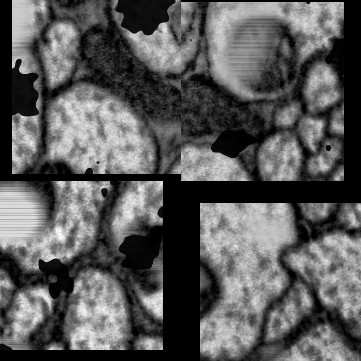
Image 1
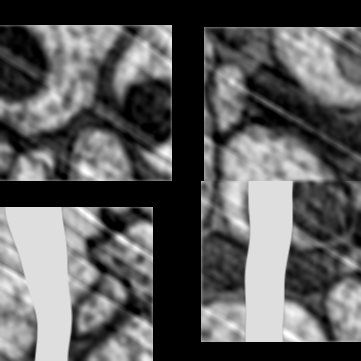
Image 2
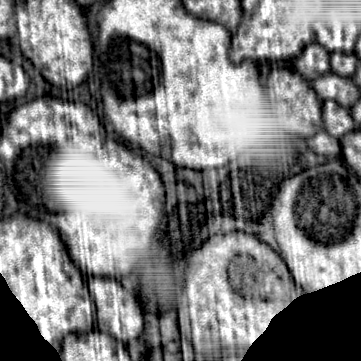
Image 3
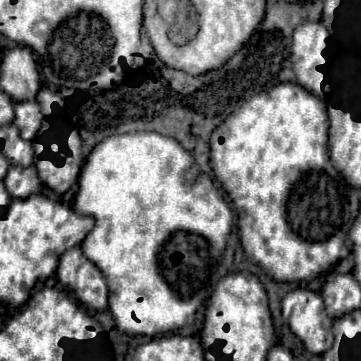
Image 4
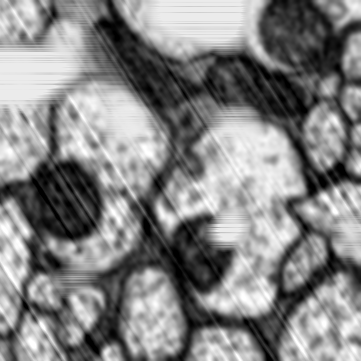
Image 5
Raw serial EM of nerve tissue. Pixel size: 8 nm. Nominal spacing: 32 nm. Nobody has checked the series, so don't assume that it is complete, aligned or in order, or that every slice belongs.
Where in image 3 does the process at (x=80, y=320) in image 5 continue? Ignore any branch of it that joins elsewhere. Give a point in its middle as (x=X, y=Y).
(x=3, y=78)

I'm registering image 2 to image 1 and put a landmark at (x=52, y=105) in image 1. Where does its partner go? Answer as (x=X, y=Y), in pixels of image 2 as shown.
(x=226, y=147)

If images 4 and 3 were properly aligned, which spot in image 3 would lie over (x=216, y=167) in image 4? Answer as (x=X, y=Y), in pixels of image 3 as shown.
(x=148, y=165)

